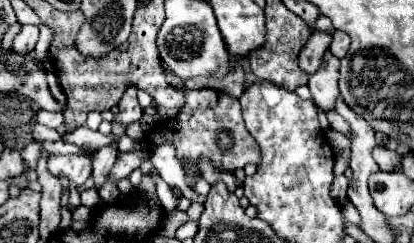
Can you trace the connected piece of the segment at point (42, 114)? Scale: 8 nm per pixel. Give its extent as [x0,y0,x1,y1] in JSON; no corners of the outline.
[35,110,63,128]

